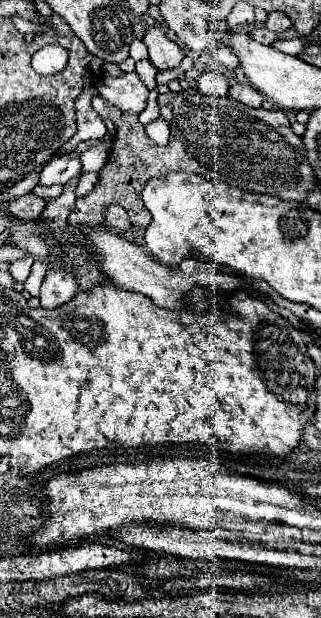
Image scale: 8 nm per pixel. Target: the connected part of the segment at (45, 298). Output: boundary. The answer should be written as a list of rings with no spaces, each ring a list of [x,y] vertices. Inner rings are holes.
[[[48,271],[40,289],[40,307],[56,309],[74,299],[78,291],[78,283],[74,281],[74,277],[70,277],[70,273]]]

